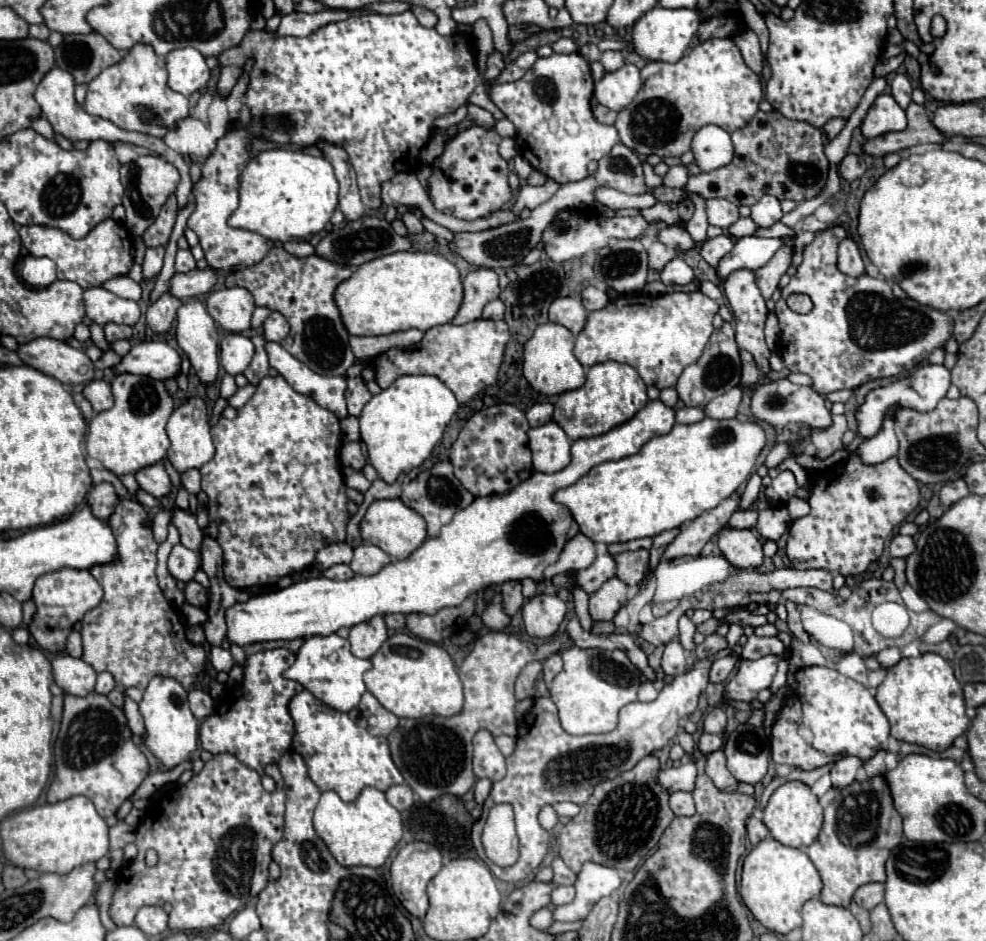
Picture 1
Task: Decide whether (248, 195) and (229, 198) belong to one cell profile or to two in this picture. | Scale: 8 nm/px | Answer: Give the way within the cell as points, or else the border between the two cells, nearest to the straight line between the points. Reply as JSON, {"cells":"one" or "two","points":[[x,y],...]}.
{"cells":"two","points":[[252,156],[250,161],[241,169],[241,176],[239,177],[239,206],[233,211],[227,223],[231,227],[259,234]]}

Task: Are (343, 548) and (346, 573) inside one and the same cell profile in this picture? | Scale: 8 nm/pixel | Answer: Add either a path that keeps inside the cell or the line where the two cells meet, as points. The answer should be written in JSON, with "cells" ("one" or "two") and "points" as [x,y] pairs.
{"cells":"two","points":[[322,571],[326,571],[327,569],[329,569],[329,567],[333,567],[333,565],[349,564]]}

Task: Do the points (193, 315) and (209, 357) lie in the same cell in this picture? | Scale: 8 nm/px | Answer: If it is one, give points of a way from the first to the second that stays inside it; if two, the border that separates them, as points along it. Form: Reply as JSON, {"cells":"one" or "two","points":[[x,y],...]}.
{"cells":"one","points":[[202,337]]}

